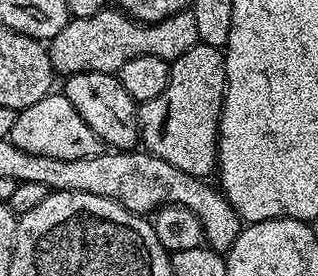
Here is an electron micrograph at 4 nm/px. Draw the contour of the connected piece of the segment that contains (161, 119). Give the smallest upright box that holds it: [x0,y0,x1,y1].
[137,41,225,177]

